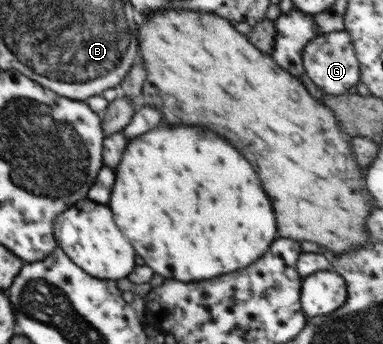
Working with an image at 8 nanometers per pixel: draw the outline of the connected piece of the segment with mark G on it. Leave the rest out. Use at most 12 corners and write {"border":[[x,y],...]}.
{"border":[[346,31],[320,35],[302,49],[305,73],[339,96],[360,83]]}

